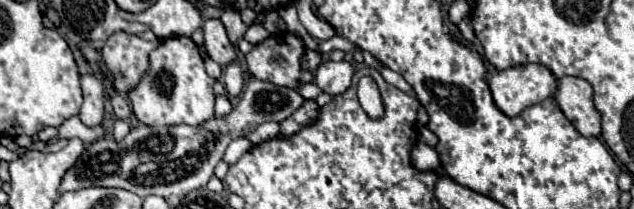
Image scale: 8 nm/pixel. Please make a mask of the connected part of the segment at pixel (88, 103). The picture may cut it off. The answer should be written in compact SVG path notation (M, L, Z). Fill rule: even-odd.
M82 75L82 93L84 93L84 103L80 107L80 121L88 127L102 125L104 121L104 85L96 75Z

